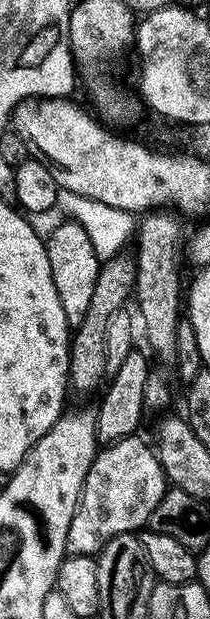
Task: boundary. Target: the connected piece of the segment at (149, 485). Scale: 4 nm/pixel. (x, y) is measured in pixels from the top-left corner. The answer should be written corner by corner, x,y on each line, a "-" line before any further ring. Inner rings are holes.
134,435
98,448
85,480
83,503
78,505
67,531
70,554
94,556
115,535
137,533
148,526
151,511
155,511
167,488
160,456
149,445
141,435

